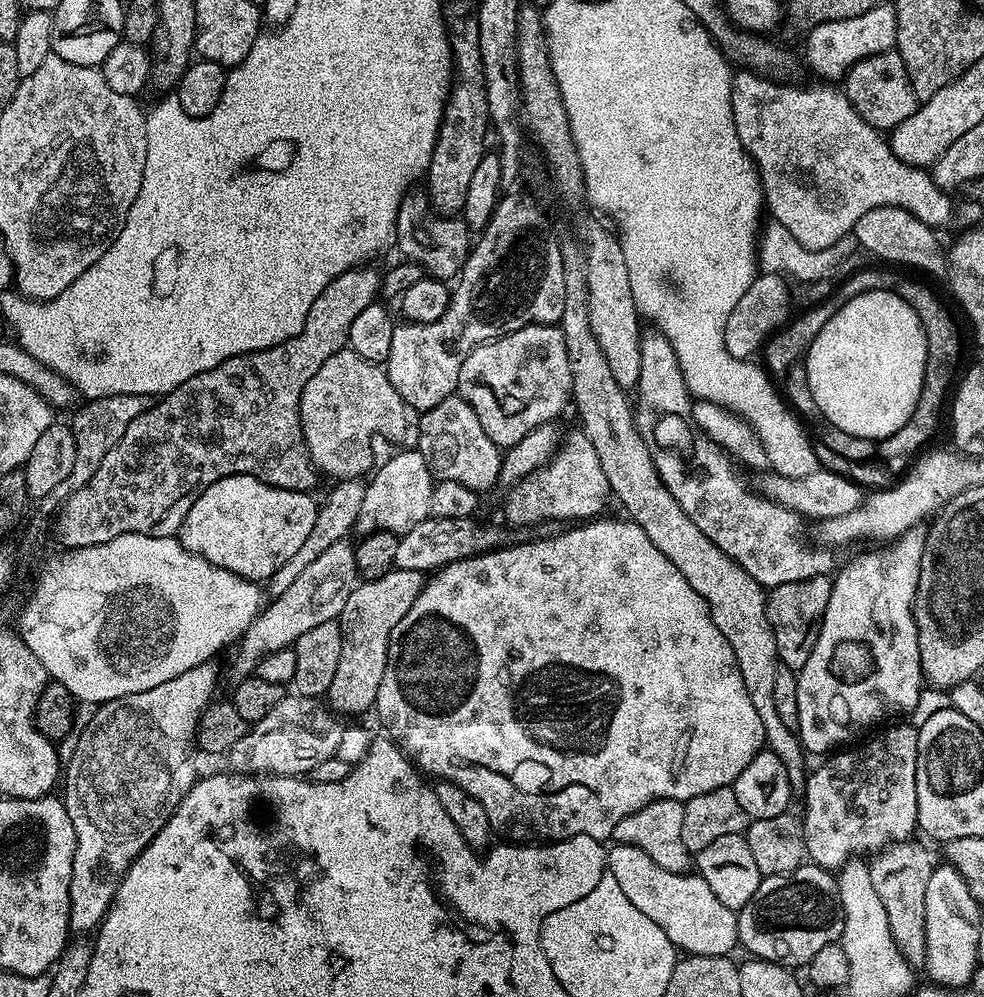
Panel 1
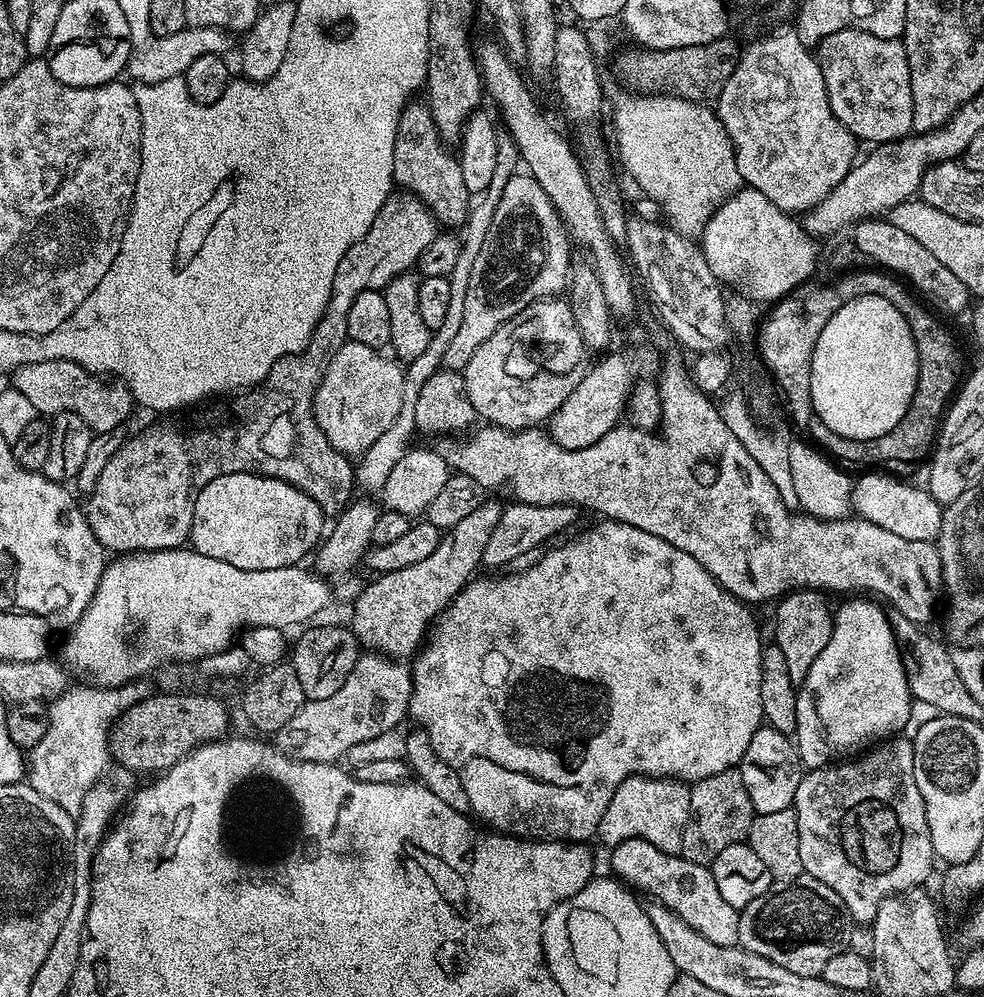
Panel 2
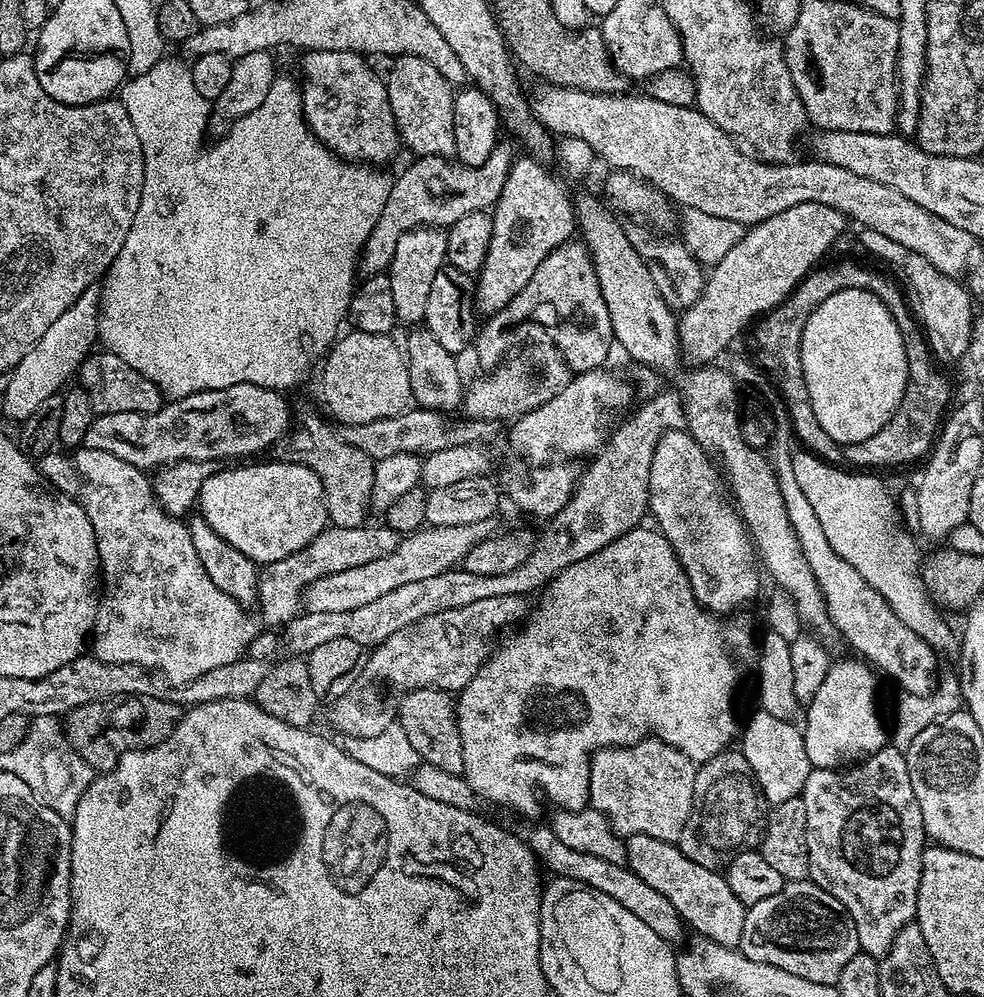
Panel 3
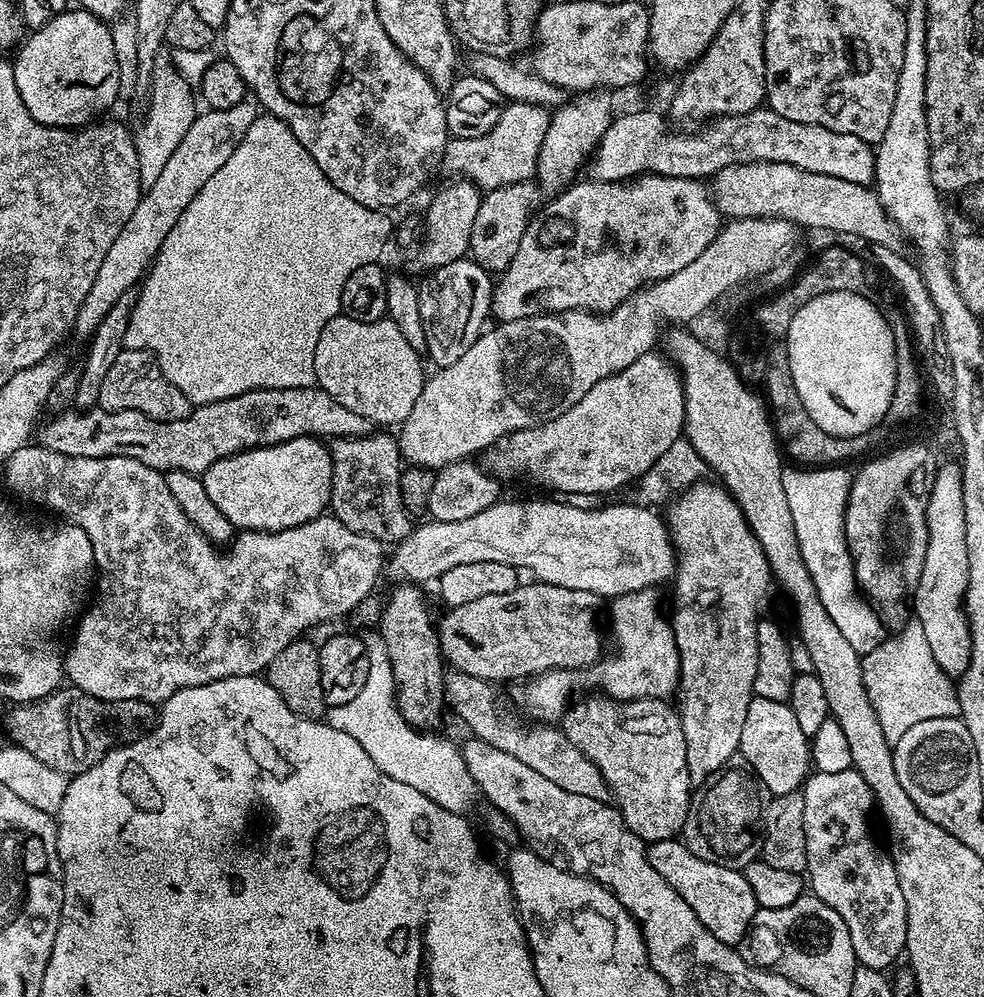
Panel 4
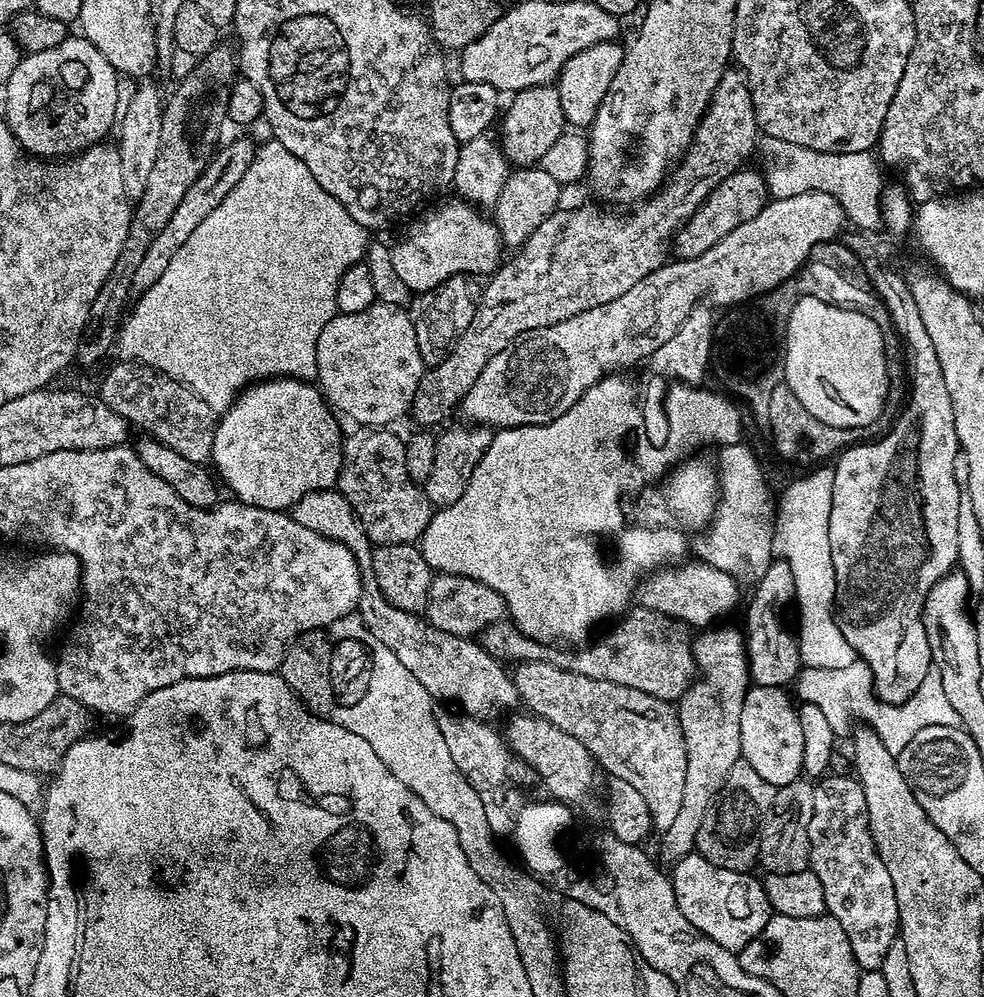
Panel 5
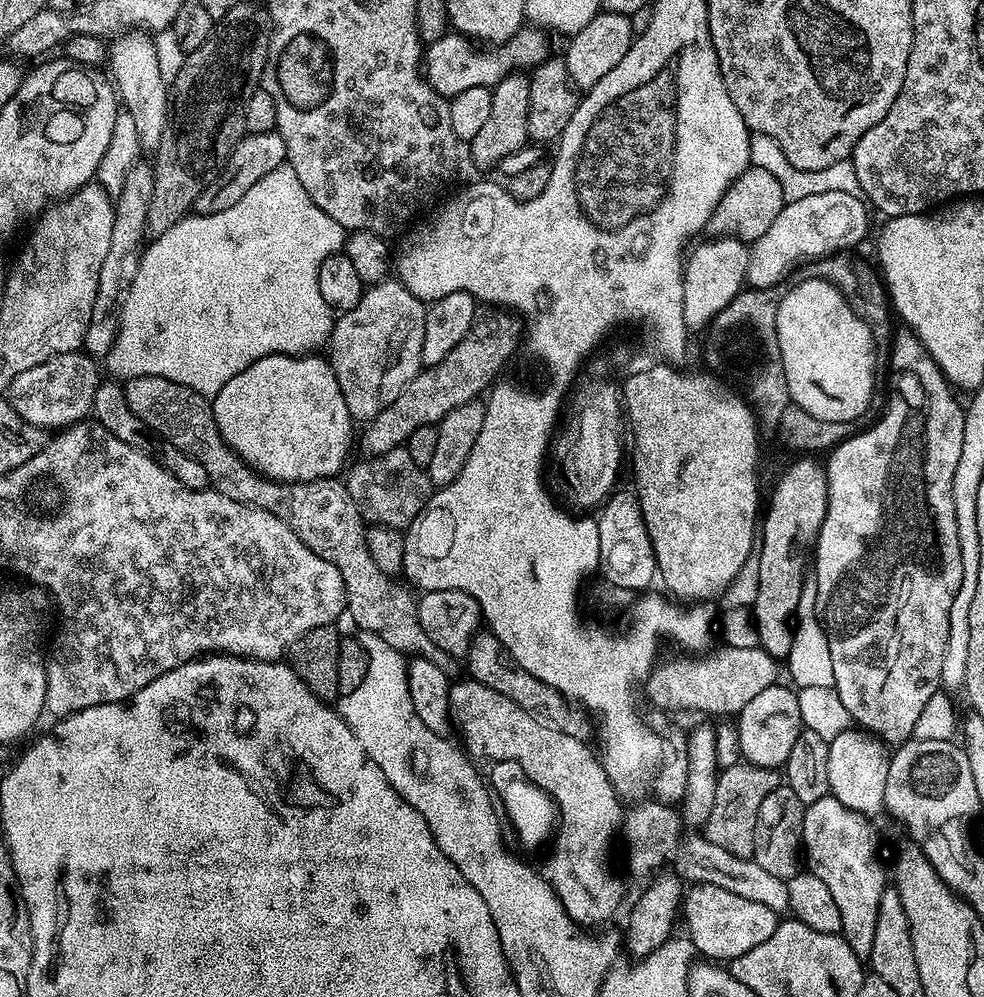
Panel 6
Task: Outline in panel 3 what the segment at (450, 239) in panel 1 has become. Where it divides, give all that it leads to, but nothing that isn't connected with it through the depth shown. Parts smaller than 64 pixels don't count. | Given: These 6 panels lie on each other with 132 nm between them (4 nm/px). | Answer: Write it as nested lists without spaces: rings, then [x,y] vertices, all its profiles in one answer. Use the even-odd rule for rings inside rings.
[[[397,56],[391,61],[386,72],[390,110],[394,114],[396,128],[400,132],[400,142],[405,149],[417,156],[455,157],[454,142],[454,95],[453,85],[449,84],[426,58],[417,56]]]

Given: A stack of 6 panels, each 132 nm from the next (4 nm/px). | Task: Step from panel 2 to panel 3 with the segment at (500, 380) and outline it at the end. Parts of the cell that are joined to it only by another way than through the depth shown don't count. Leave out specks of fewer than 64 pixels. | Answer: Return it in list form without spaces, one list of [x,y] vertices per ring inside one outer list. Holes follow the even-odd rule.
[[[569,242],[555,248],[542,266],[534,270],[534,278],[530,278],[514,298],[510,298],[507,306],[496,315],[487,317],[488,325],[479,329],[474,340],[476,356],[484,370],[495,368],[505,359],[500,354],[500,348],[504,348],[504,316],[508,316],[508,320],[520,321],[522,326],[541,324],[552,335],[549,336],[551,343],[560,349],[569,368],[576,374],[604,368],[608,351],[614,348],[610,312],[606,310],[606,302],[600,293],[592,257],[582,242]],[[524,316],[530,317],[529,322]]]

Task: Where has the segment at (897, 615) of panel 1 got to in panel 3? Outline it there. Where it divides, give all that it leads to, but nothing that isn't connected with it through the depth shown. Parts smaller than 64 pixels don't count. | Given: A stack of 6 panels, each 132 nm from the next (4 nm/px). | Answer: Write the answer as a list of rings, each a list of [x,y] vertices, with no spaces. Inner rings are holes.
[[[851,659],[829,663],[826,682],[803,713],[806,758],[810,758],[813,768],[840,770],[874,755],[889,743],[889,733],[884,733],[884,724],[876,713],[877,673],[863,659]]]

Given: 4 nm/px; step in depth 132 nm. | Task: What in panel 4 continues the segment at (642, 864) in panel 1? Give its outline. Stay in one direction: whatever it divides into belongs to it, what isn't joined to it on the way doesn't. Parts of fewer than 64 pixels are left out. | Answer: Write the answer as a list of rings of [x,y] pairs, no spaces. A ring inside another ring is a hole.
[[[680,838],[653,840],[647,845],[646,851],[650,866],[654,866],[654,870],[658,870],[658,874],[662,874],[662,878],[666,878],[666,882],[670,882],[670,886],[674,886],[674,890],[683,898],[686,906],[690,906],[690,910],[694,910],[694,914],[698,914],[698,922],[702,922],[702,926],[706,926],[706,930],[710,930],[710,934],[714,934],[714,938],[718,938],[718,942],[733,946],[739,945],[750,926],[754,911],[754,901],[748,891],[748,883],[743,871],[718,866],[714,862],[706,862],[702,858],[698,858]]]

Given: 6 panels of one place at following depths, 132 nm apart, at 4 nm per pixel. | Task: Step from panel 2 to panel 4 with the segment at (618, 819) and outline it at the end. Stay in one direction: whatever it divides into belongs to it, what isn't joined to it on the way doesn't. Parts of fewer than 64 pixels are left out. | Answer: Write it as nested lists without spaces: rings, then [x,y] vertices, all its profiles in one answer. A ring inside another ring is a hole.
[[[592,694],[589,700],[577,699],[575,703],[569,707],[565,712],[562,721],[562,730],[566,734],[566,738],[570,738],[570,742],[574,742],[574,746],[578,746],[578,750],[582,750],[582,754],[586,754],[586,758],[590,758],[590,762],[594,762],[594,766],[598,768],[602,774],[602,778],[608,783],[608,790],[611,799],[614,801],[617,808],[619,808],[624,824],[630,830],[634,830],[634,834],[638,834],[638,838],[645,842],[653,840],[670,840],[679,837],[684,831],[684,823],[688,817],[688,805],[692,802],[692,794],[694,785],[688,767],[686,766],[686,734],[682,734],[682,726],[680,725],[680,713],[675,707],[668,705],[667,699],[662,700],[614,700],[605,698],[600,694]]]

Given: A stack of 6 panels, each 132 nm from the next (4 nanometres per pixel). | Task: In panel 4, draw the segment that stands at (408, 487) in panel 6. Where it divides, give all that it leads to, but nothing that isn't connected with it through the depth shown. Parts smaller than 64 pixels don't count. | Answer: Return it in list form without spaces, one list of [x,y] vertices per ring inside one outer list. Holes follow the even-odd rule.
[[[380,430],[371,436],[359,436],[358,438],[342,436],[331,441],[332,502],[330,512],[342,522],[342,526],[358,534],[366,534],[385,546],[395,546],[401,544],[412,533],[414,520],[402,502],[402,490],[400,489],[402,457],[397,437],[387,436],[384,432],[387,431]]]

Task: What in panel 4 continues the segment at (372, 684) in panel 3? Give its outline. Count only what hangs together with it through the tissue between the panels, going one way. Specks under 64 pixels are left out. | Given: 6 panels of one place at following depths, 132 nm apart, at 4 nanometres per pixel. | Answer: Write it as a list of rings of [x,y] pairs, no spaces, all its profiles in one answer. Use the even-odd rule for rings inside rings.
[[[517,583],[516,588],[510,590],[510,594],[486,594],[474,602],[466,602],[457,608],[448,608],[441,620],[439,617],[440,655],[444,657],[449,669],[489,682],[523,682],[555,668],[587,670],[601,659],[606,648],[605,633],[604,636],[600,633],[601,597],[586,590],[570,590],[566,586],[531,583]]]

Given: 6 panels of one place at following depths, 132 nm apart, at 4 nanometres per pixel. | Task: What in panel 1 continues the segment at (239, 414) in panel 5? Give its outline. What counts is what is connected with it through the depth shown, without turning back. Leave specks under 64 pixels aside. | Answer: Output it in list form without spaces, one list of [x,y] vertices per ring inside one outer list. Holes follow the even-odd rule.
[[[227,476],[214,482],[199,496],[194,506],[190,506],[190,514],[186,514],[182,522],[178,539],[186,551],[206,558],[214,566],[230,570],[248,580],[267,582],[279,568],[290,562],[290,558],[294,558],[294,554],[298,554],[302,542],[306,542],[318,507],[317,501],[312,501],[312,498],[307,492],[282,490],[253,476]]]

